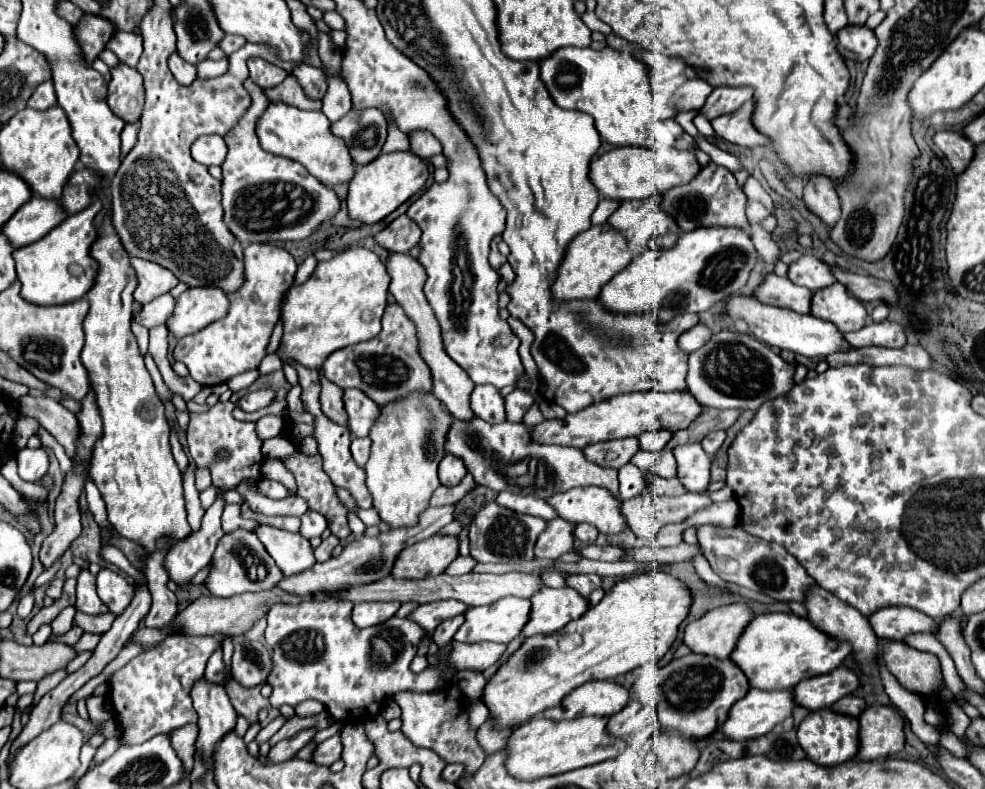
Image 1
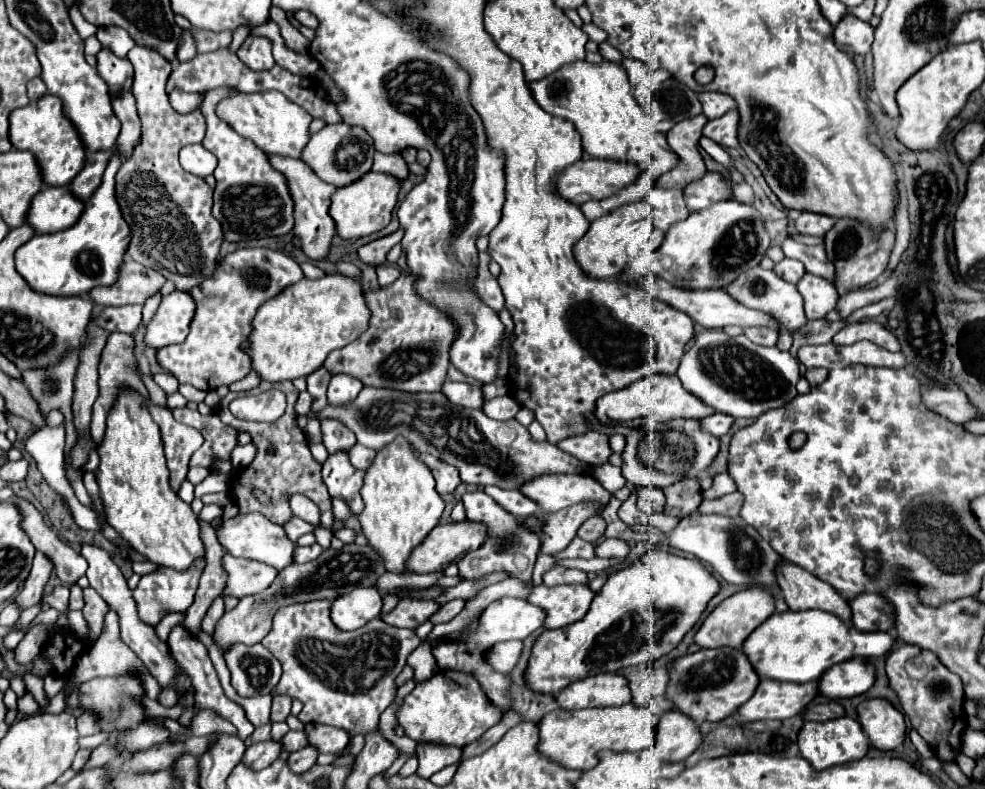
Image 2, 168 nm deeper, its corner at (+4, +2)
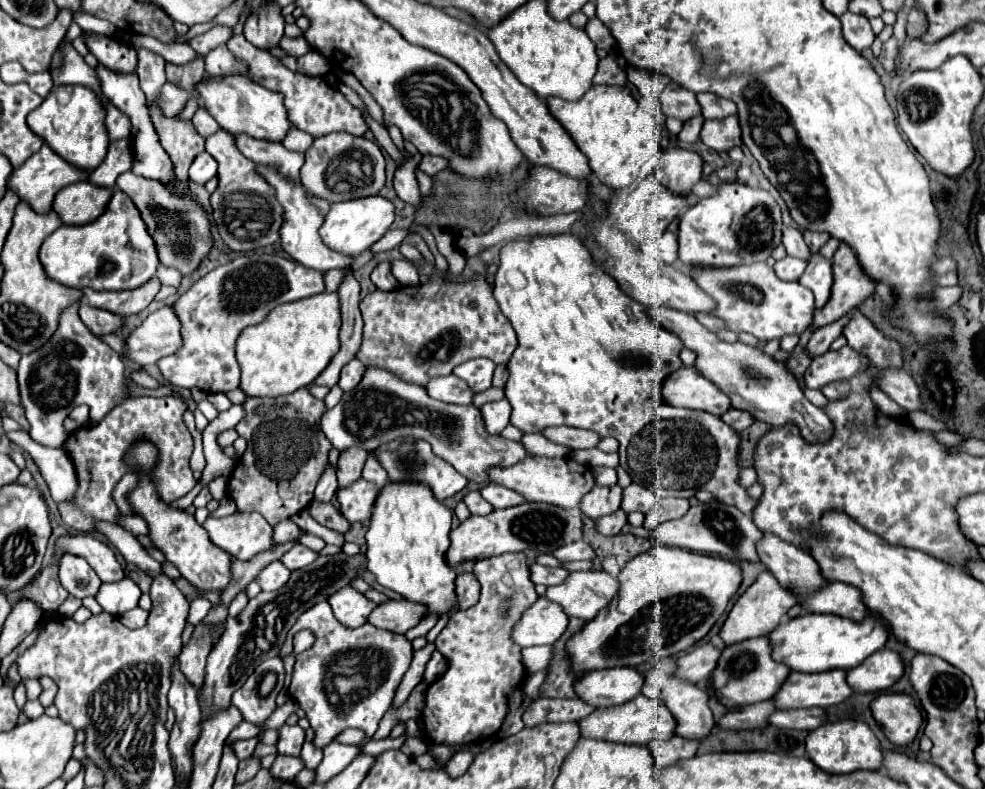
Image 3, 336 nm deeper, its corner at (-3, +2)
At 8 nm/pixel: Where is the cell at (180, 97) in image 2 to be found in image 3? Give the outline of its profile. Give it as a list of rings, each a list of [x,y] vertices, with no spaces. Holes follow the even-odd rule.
[[[200,104],[200,108],[196,110],[196,116],[192,116],[192,122],[196,126],[196,130],[206,138],[208,134],[214,134],[220,126],[216,124],[216,120],[210,116],[210,112]]]

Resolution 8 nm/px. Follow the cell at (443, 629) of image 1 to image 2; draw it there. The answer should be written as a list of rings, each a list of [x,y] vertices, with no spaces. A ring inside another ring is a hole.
[[[451,600],[451,602],[447,602],[445,606],[441,606],[429,620],[433,622],[433,624],[441,624],[441,622],[449,622],[449,620],[453,620],[461,610],[463,610],[463,606],[465,606],[465,600]]]

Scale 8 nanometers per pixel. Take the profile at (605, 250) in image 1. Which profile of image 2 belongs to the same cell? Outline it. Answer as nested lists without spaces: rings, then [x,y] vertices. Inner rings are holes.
[[[637,200],[637,202],[631,202],[631,204],[623,204],[617,210],[597,218],[591,224],[591,230],[585,234],[585,238],[575,246],[577,262],[593,278],[611,278],[611,262],[615,262],[615,276],[619,276],[627,268],[627,262],[629,262],[629,256],[627,256],[629,240],[637,234],[637,230],[649,218],[651,218],[651,206],[649,206],[647,200]]]

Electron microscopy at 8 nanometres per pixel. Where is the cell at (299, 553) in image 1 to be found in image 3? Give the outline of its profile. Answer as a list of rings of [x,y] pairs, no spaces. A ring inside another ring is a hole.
[[[234,512],[226,518],[208,516],[202,526],[216,546],[238,560],[252,560],[252,556],[278,546],[272,542],[272,526],[258,512]]]

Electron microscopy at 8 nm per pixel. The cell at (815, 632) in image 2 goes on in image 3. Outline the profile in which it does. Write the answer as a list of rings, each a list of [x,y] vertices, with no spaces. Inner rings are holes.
[[[804,612],[802,616],[786,620],[768,634],[772,658],[794,672],[828,672],[828,668],[850,670],[876,650],[884,648],[886,638],[888,630],[874,616],[868,616],[862,622],[852,622],[848,618],[816,612]]]

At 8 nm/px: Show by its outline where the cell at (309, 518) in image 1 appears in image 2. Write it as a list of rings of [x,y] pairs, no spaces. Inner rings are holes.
[[[293,516],[291,520],[287,520],[287,522],[283,524],[283,530],[285,530],[285,534],[287,534],[287,538],[289,538],[291,542],[297,542],[299,536],[303,536],[303,534],[307,534],[307,532],[313,532],[315,526],[309,524],[309,522],[305,522],[305,520],[301,520],[301,518],[297,518],[297,516]]]

